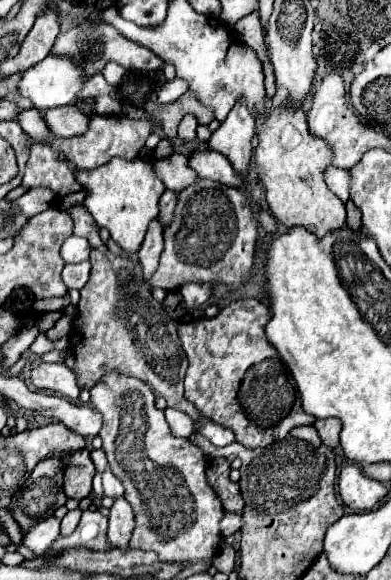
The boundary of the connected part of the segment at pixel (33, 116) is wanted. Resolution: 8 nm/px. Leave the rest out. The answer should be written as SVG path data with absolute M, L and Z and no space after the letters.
M34 108L30 110L20 110L16 116L16 122L22 126L22 130L32 138L32 140L42 140L48 142L48 138L52 136L52 132L48 130L42 114Z

